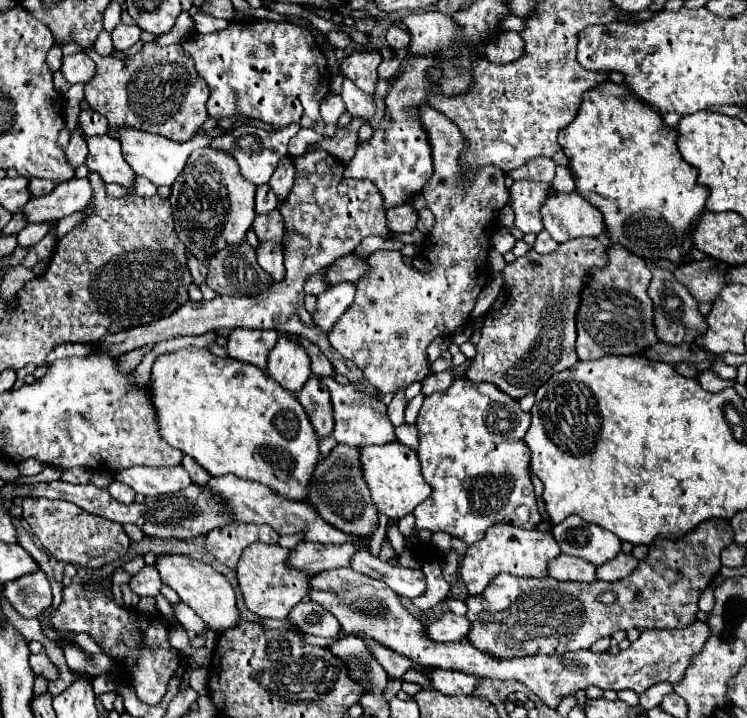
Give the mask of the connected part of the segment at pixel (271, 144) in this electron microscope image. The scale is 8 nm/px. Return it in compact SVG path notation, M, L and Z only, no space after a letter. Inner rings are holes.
M291 123L283 129L263 129L263 127L253 127L253 125L241 125L241 127L235 127L235 131L231 135L219 135L213 139L211 147L217 147L217 149L225 149L229 151L229 155L235 155L237 163L239 163L239 169L241 169L241 175L245 179L249 179L251 183L255 185L263 185L263 183L269 183L277 163L281 157L287 155L287 143L293 135L299 133L299 125L297 123Z

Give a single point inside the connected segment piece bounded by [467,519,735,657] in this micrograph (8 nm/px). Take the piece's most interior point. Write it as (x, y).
(516, 617)

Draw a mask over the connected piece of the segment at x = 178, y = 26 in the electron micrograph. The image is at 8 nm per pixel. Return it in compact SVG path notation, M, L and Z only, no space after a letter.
M183 11L175 23L175 27L169 33L163 33L155 39L157 45L171 45L171 43L183 43L193 31L193 21L187 11Z

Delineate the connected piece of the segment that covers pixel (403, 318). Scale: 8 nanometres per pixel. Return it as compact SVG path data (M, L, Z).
M431 105L419 107L419 117L423 123L423 129L427 131L431 153L433 153L433 175L423 187L423 197L427 201L427 207L435 215L435 227L427 238L424 247L424 258L431 263L429 271L419 271L403 261L399 251L375 251L371 253L367 261L367 273L357 281L357 295L353 305L341 315L341 319L333 325L329 331L329 343L333 349L337 349L345 359L351 359L365 375L365 383L357 383L355 387L367 395L379 395L395 393L399 389L409 387L413 381L425 379L425 375L431 373L427 365L427 345L437 339L455 333L459 327L463 327L471 311L475 307L475 301L483 287L489 281L489 249L491 249L491 229L499 217L499 211L509 203L509 189L505 187L505 173L495 165L485 167L463 167L461 163L461 151L465 151L465 137L461 129L447 119L441 111L433 109Z

